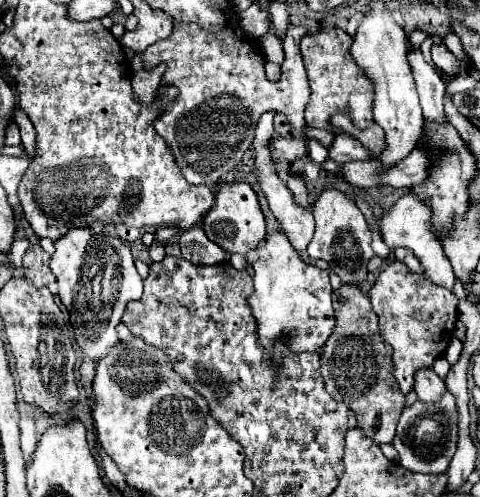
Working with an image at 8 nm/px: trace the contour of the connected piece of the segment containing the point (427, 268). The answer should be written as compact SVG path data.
M412 191L408 195L404 195L402 199L398 199L394 203L394 207L380 219L380 229L382 229L384 241L390 249L396 249L396 247L412 249L414 255L418 257L418 261L424 265L424 273L428 275L428 279L432 283L444 285L448 291L452 291L452 287L454 287L452 263L448 261L448 257L444 257L444 251L440 249L442 245L432 231L432 209L424 199L418 199L416 193L412 193Z

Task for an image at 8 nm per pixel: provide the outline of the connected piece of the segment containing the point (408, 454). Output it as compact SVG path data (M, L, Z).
M444 391L444 397L436 403L424 403L416 399L412 405L404 407L402 417L396 427L396 435L392 439L392 447L400 455L400 465L416 471L416 473L444 473L456 453L456 439L458 439L458 409L456 397L452 391Z

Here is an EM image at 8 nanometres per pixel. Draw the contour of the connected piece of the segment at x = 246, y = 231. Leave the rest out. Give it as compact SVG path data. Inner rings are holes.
M234 183L234 185L222 185L216 191L216 203L204 217L204 231L210 241L220 245L228 253L240 253L246 255L248 251L256 249L258 243L266 239L266 221L264 213L258 203L256 191L248 183Z

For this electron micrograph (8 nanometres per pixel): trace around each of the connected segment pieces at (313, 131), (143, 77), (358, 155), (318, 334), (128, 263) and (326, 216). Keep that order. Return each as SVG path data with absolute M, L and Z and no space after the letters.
M306 126L309 139L318 140L326 149L329 149L334 139L334 134L323 129Z
M160 63L154 69L142 69L132 75L132 89L140 103L150 103L154 99L154 91L158 89L158 85L162 81L164 69L166 67Z
M336 135L334 145L330 149L330 159L340 161L340 163L370 161L372 153L368 153L368 149L364 149L364 145L360 145L360 141L356 141L356 137L352 137L352 135Z
M282 229L268 235L260 251L256 251L256 261L252 263L254 275L254 295L248 303L252 315L258 321L258 335L262 345L270 347L274 337L290 333L292 351L316 351L326 343L334 327L334 309L332 309L332 287L328 271L312 267L300 259L292 243L288 241Z
M74 227L66 237L56 239L54 245L56 251L50 259L50 269L56 275L60 301L70 313L74 339L80 349L98 363L108 349L118 343L116 325L120 323L126 303L142 297L142 277L134 267L128 243L120 241L120 237L94 235L88 227Z
M324 189L312 205L312 215L316 219L316 231L306 249L308 255L314 259L328 261L330 269L334 273L338 273L342 283L358 285L358 283L366 281L366 275L368 275L366 265L374 255L372 247L370 247L372 233L370 233L370 227L364 219L364 215L356 207L356 203L348 195L344 195L336 189Z

